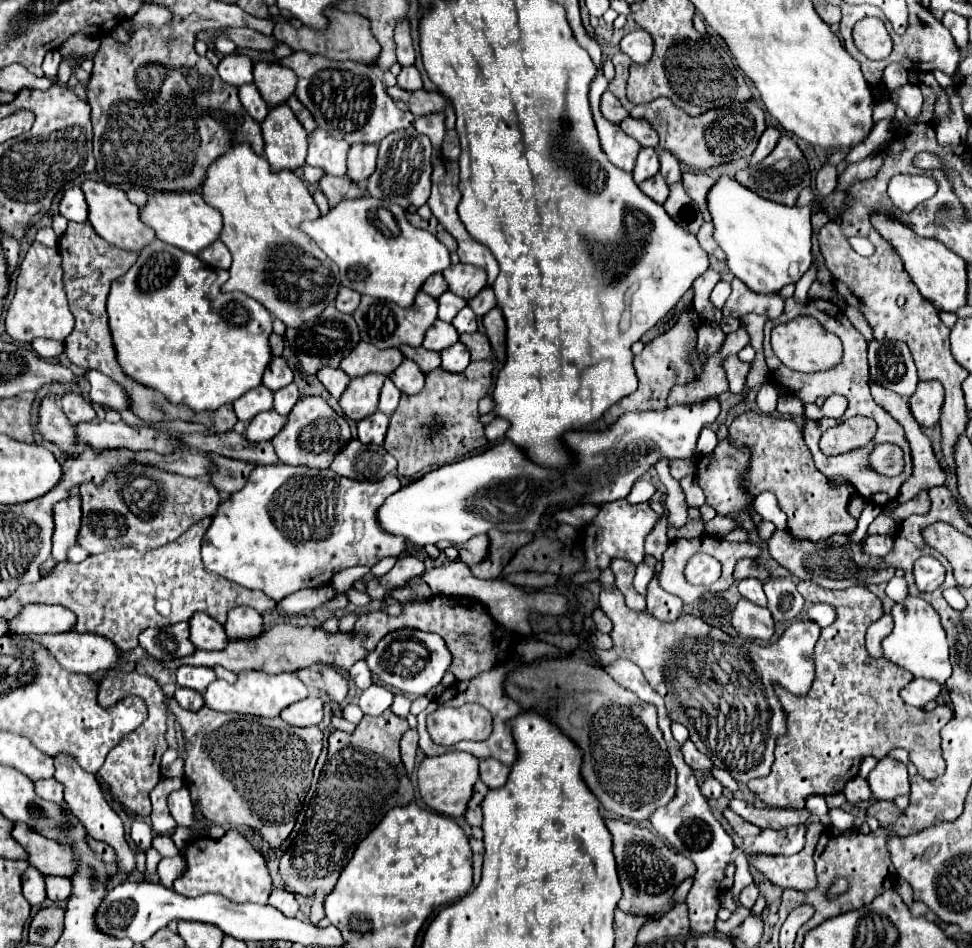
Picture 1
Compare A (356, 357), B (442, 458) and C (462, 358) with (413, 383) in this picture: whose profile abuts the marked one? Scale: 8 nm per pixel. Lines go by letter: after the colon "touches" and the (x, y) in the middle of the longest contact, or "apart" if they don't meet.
A: touches (396, 366)
B: touches (419, 391)
C: apart

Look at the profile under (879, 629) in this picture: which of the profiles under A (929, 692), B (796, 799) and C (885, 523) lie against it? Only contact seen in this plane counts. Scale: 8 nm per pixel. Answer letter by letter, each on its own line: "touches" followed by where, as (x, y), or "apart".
A: apart
B: touches (865, 637)
C: apart

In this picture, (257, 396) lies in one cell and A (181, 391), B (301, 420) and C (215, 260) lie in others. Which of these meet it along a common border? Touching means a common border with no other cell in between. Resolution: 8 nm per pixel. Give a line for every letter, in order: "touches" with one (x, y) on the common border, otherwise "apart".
A: touches (246, 392)
B: apart
C: apart

